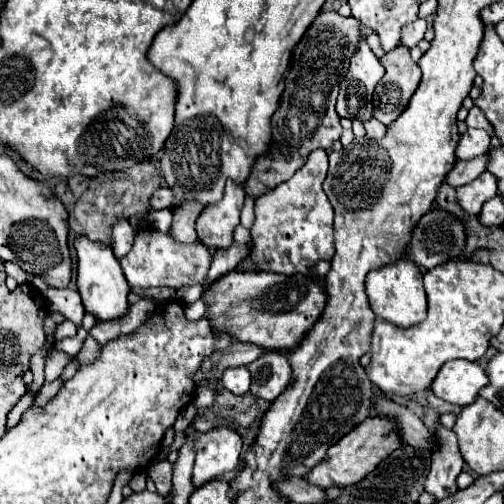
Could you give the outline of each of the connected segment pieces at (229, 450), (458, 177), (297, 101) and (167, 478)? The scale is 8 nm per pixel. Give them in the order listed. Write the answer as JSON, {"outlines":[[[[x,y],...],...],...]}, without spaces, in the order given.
{"outlines":[[[[213,429],[199,437],[195,445],[197,465],[193,469],[193,485],[201,487],[203,483],[219,477],[237,467],[241,455],[241,437],[231,429]]],[[[483,153],[483,157],[475,157],[471,161],[457,161],[455,167],[447,175],[447,183],[453,187],[461,187],[461,185],[477,179],[487,167],[487,157],[489,155]]],[[[321,11],[317,15],[317,19],[311,23],[311,27],[305,31],[303,39],[299,41],[299,45],[293,51],[293,59],[291,59],[291,67],[285,77],[285,89],[281,95],[279,109],[271,117],[269,149],[261,157],[257,157],[257,161],[251,169],[251,175],[245,183],[247,195],[259,197],[267,191],[267,187],[271,189],[271,185],[279,185],[279,183],[287,181],[305,163],[307,157],[303,153],[309,155],[313,149],[329,149],[333,145],[333,141],[337,141],[341,137],[343,127],[339,125],[339,115],[335,113],[335,99],[339,93],[339,79],[345,77],[345,69],[349,65],[349,59],[353,57],[351,53],[355,53],[355,49],[359,45],[359,35],[361,35],[359,21],[353,17],[345,19],[345,17],[337,15],[337,11]]],[[[157,461],[149,469],[149,477],[155,481],[157,493],[167,495],[171,491],[171,463],[169,461]]]]}

